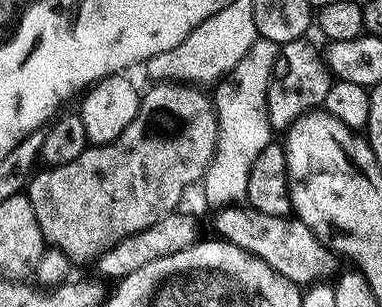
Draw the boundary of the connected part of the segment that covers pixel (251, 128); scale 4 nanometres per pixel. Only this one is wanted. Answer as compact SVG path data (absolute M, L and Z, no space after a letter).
M257 37L241 60L213 87L212 109L218 116L218 137L214 157L204 175L206 202L213 208L230 208L235 205L234 194L245 195L248 172L256 156L265 146L271 145L272 127L266 97L270 77L278 59L279 45L272 40Z

